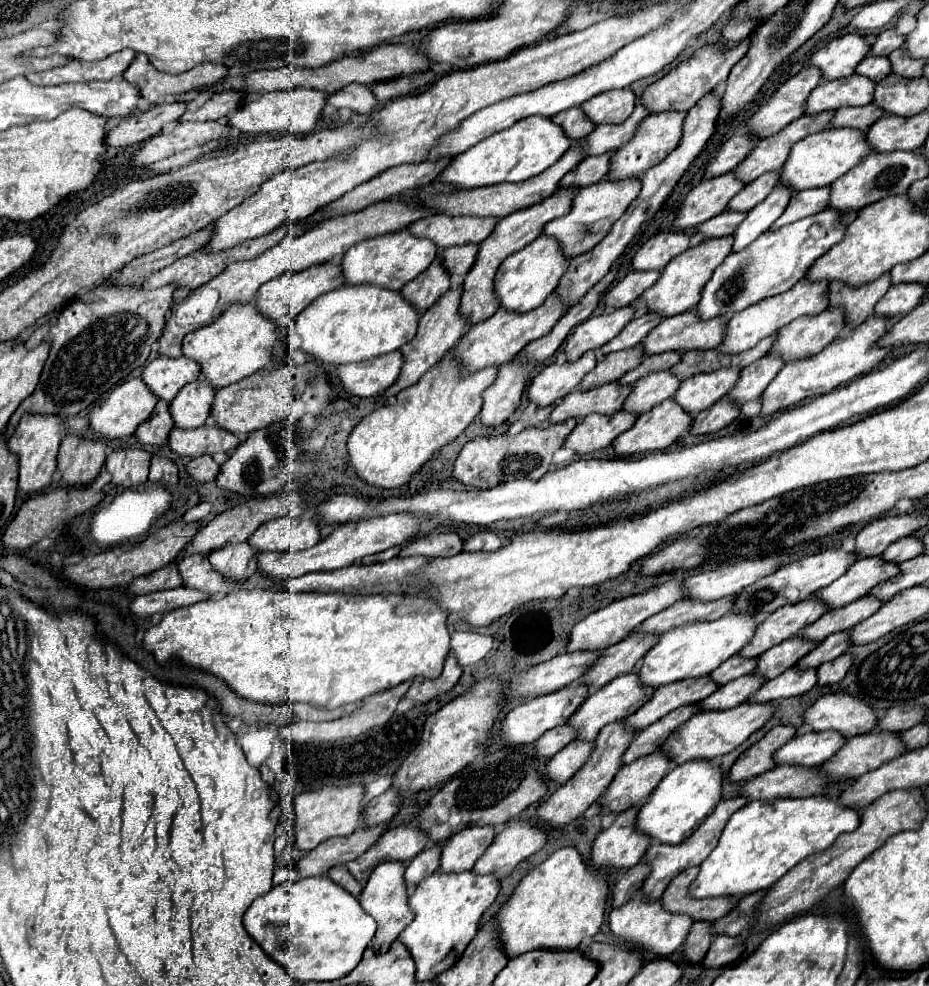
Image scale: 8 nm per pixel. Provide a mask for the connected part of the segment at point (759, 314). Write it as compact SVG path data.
M802 278L788 292L782 292L780 296L774 296L772 300L762 300L760 304L752 304L752 308L744 308L742 312L736 312L736 316L732 316L730 322L726 324L726 336L720 346L720 352L736 354L736 352L750 350L762 338L772 336L776 330L790 324L792 320L806 314L820 314L824 308L828 308L828 280L812 282L808 278Z

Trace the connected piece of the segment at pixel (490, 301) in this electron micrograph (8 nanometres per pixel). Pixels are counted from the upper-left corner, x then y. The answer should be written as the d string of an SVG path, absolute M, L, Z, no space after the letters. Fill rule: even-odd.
M560 188L560 190L556 190L550 198L542 200L542 202L538 202L538 204L532 204L530 208L516 210L516 212L512 212L510 216L500 218L500 222L496 224L494 232L480 244L478 258L476 258L472 270L470 270L470 272L466 274L466 278L464 278L460 314L468 316L468 320L470 320L472 324L476 324L476 322L482 322L482 320L490 318L490 316L498 310L500 302L498 302L498 296L496 296L496 292L494 292L494 276L496 276L496 272L498 272L500 262L506 260L510 254L518 252L520 248L528 246L530 242L534 242L534 240L542 234L544 226L546 226L550 220L556 220L556 218L568 214L570 208L572 208L572 198L574 198L574 194L576 194L576 188Z

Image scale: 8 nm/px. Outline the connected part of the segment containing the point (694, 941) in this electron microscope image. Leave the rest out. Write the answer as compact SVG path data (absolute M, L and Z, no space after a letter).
M696 922L686 938L686 942L688 942L688 948L684 950L686 960L692 964L702 962L712 944L712 938L714 938L712 922Z

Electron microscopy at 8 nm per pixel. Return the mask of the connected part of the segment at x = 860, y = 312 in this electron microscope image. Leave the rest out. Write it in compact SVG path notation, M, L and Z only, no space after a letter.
M888 272L880 276L878 280L872 280L870 284L862 284L862 286L848 286L842 280L832 280L830 306L844 306L846 316L848 316L846 324L854 328L874 312L876 302L888 292L890 286L892 282L890 282Z

